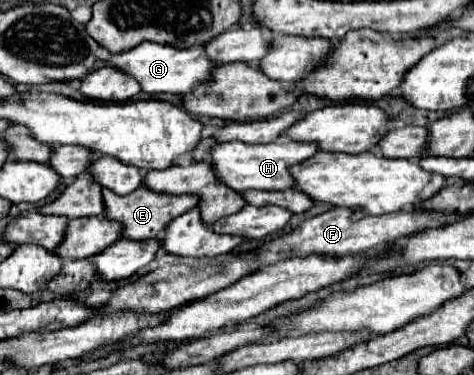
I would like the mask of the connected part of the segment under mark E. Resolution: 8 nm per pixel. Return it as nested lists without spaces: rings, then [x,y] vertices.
[[[139,187],[129,195],[115,195],[111,189],[101,189],[103,191],[103,203],[105,203],[105,217],[109,221],[119,221],[121,223],[121,237],[133,239],[133,241],[145,241],[145,239],[155,239],[157,233],[161,233],[167,227],[167,221],[175,219],[177,215],[187,213],[197,205],[195,197],[191,195],[165,195],[165,193],[153,193],[147,187]]]

